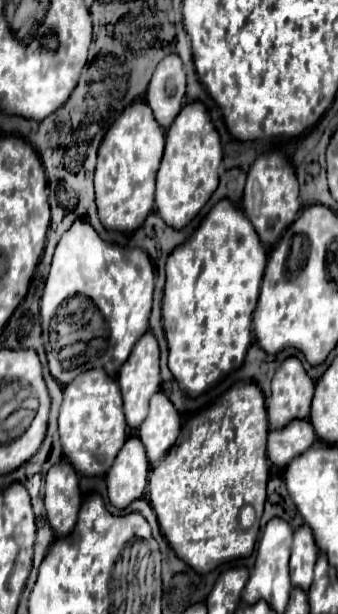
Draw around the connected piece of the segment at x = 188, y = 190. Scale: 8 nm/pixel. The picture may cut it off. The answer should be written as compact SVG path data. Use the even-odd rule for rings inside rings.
M187 102L185 108L177 114L177 120L169 126L165 140L165 154L161 168L157 172L157 190L155 190L155 210L161 214L165 224L171 228L183 228L189 224L203 204L211 198L219 182L219 164L221 164L221 142L219 134L209 118L203 102Z

